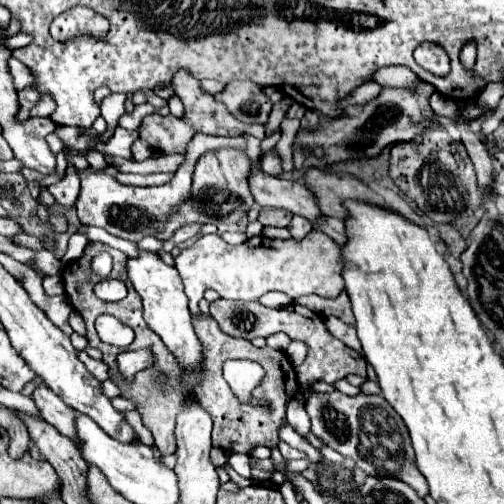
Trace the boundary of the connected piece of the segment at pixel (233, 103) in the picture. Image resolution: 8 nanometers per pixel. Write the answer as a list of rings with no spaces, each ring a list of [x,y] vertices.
[[[232,82],[224,92],[216,94],[216,102],[224,102],[230,114],[242,122],[266,124],[272,110],[272,102],[262,94],[260,84],[254,82]]]

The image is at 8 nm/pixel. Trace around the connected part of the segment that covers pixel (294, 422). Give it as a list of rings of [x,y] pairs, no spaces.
[[[296,394],[294,400],[288,404],[288,424],[302,436],[306,438],[306,434],[310,434],[310,418],[304,410],[304,396],[302,394]]]

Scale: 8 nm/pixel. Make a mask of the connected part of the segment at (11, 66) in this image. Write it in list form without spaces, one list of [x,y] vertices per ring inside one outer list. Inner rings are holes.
[[[10,58],[10,60],[8,60],[8,70],[10,70],[10,74],[12,74],[16,92],[20,92],[20,90],[24,90],[26,86],[32,84],[32,74],[30,74],[30,70],[28,70],[22,62],[18,62],[16,58]]]

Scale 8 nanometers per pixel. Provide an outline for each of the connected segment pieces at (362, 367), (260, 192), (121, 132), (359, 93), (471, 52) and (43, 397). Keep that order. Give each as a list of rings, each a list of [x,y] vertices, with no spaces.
[[[218,298],[216,302],[210,304],[210,316],[218,322],[220,330],[228,336],[244,338],[244,340],[254,340],[256,336],[272,336],[278,330],[286,332],[291,340],[304,340],[310,348],[304,362],[295,368],[297,380],[300,384],[314,384],[318,380],[324,380],[328,384],[334,384],[348,374],[358,374],[366,376],[366,360],[362,354],[356,350],[348,348],[342,340],[334,338],[324,324],[324,318],[318,316],[314,310],[308,310],[306,306],[286,306],[286,308],[266,308],[260,302],[240,302],[240,300],[224,300]]]
[[[250,168],[246,180],[250,186],[252,198],[260,206],[290,210],[292,214],[304,216],[308,220],[316,220],[320,216],[320,210],[316,206],[312,192],[300,182],[268,176],[260,168]]]
[[[117,127],[113,137],[107,143],[97,143],[96,150],[102,154],[110,154],[130,160],[132,154],[130,151],[130,137],[139,137],[138,131],[129,131],[121,127]]]
[[[365,82],[362,86],[356,89],[356,92],[352,96],[346,98],[346,102],[342,106],[348,106],[348,104],[366,104],[374,98],[376,98],[381,92],[382,87],[374,82]]]
[[[468,40],[462,50],[460,50],[460,62],[466,70],[472,70],[474,68],[474,62],[476,62],[476,42],[474,40]]]
[[[36,384],[32,396],[30,396],[40,410],[40,416],[52,424],[60,434],[68,436],[70,440],[76,438],[74,434],[74,410],[68,408],[50,388],[44,384]]]

